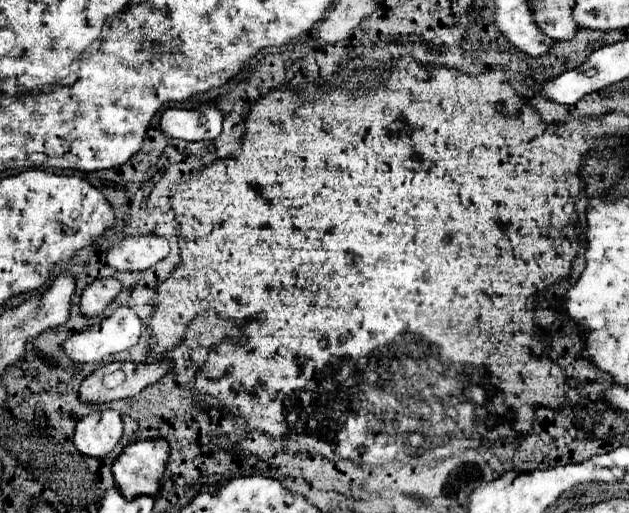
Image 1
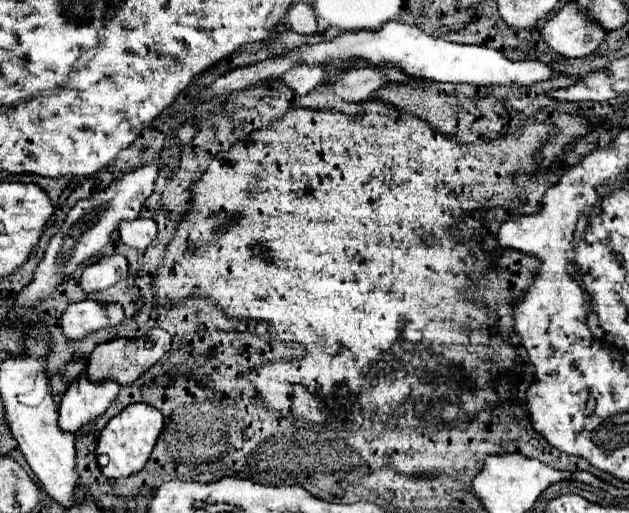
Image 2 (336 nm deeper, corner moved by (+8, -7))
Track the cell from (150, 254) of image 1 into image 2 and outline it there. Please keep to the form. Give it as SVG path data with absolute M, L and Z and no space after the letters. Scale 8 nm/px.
M137 217L133 221L121 221L119 235L123 245L133 249L145 249L157 235L157 223L153 219L143 219L143 217Z

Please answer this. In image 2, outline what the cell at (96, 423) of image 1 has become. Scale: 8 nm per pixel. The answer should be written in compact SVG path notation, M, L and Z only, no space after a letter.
M87 371L79 379L71 381L59 403L59 427L69 433L77 433L85 423L103 415L111 401L117 397L121 385L111 379L95 383L87 377Z

